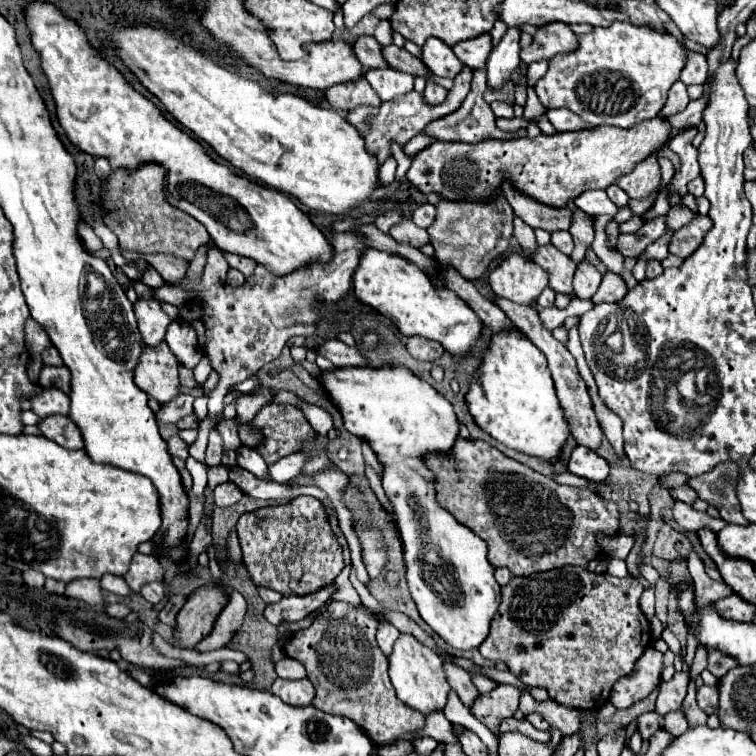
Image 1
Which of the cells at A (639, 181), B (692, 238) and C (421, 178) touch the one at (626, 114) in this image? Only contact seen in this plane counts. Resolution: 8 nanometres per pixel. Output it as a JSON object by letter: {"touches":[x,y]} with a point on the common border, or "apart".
{"A":"apart","B":"apart","C":{"touches":[627,126]}}

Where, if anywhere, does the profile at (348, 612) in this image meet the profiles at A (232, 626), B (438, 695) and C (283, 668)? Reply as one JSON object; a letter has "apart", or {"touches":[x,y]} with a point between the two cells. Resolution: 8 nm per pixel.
{"A":"apart","B":{"touches":[397,694]},"C":{"touches":[300,662]}}

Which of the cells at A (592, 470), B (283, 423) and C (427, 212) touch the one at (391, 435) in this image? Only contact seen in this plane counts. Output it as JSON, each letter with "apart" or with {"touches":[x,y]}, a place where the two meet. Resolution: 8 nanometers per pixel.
{"A":"apart","B":"apart","C":"apart"}

